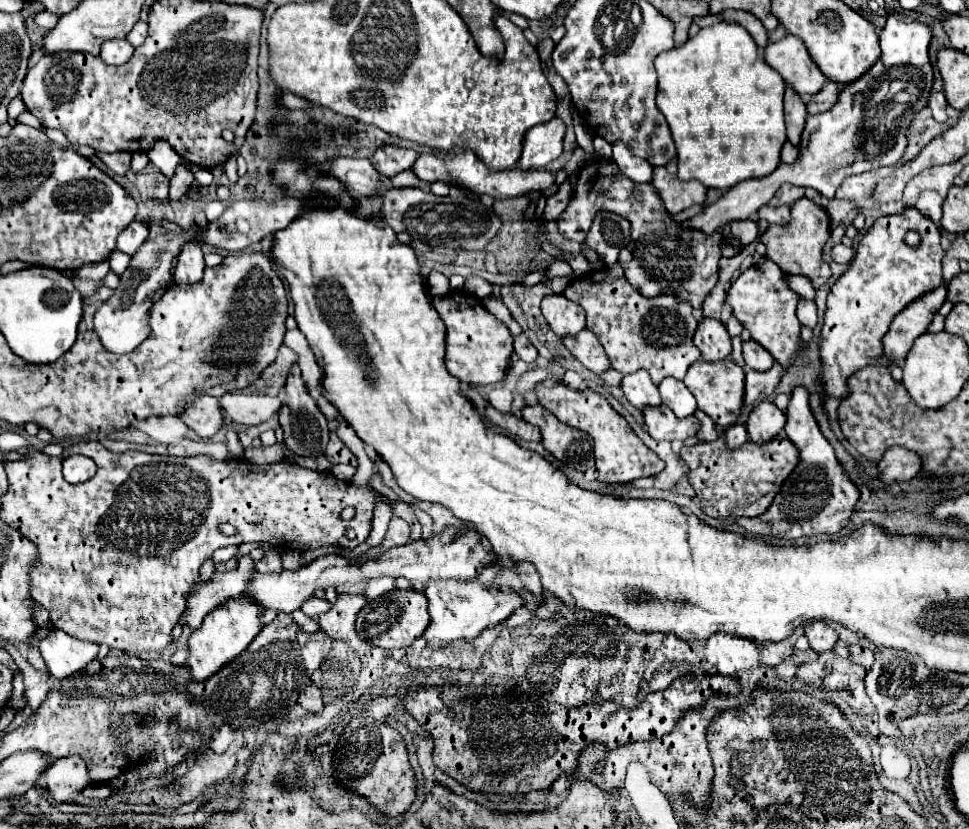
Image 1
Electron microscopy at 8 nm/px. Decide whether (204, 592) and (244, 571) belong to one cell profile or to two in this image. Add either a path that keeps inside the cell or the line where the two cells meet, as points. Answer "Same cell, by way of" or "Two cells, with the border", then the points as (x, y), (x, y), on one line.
Same cell, by way of (224, 582)

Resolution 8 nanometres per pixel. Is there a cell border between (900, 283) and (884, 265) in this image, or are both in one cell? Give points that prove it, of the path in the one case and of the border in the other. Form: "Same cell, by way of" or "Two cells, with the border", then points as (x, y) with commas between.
Same cell, by way of (892, 276)

